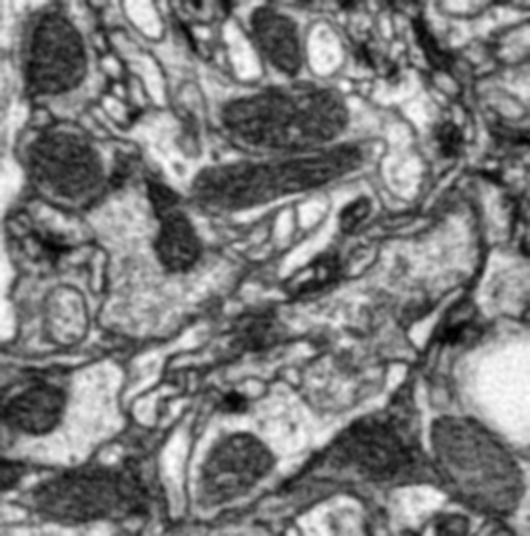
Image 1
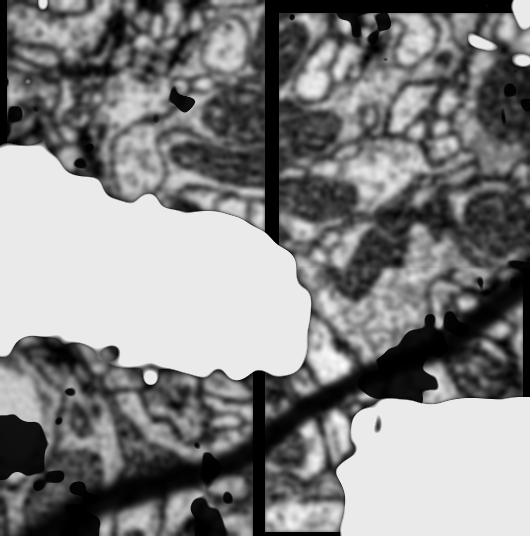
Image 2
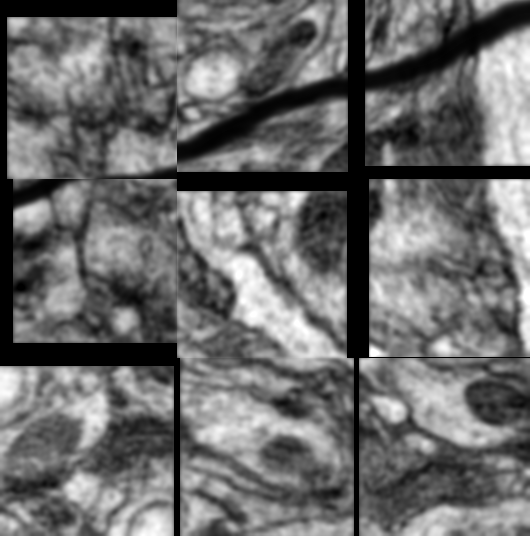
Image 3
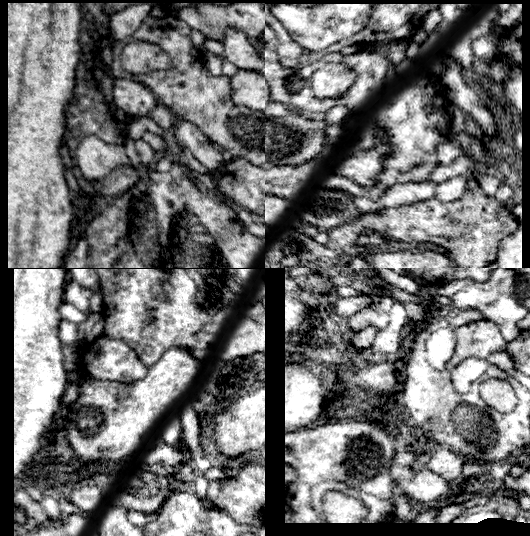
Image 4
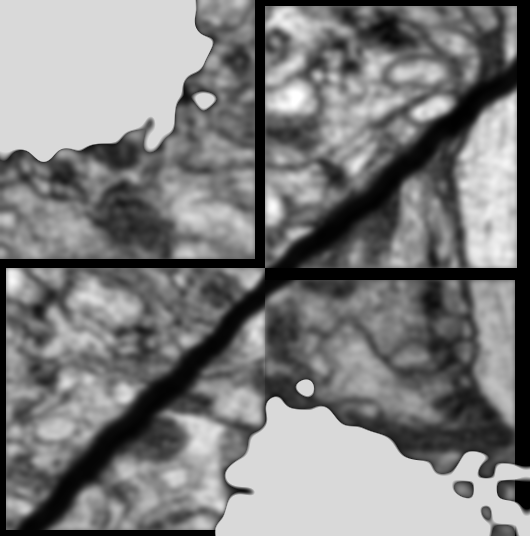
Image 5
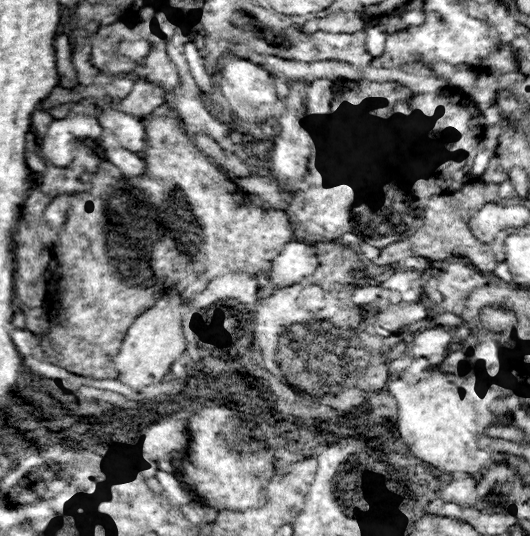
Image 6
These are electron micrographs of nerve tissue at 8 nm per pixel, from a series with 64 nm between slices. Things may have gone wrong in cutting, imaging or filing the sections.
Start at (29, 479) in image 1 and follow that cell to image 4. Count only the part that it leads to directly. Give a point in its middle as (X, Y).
(88, 499)

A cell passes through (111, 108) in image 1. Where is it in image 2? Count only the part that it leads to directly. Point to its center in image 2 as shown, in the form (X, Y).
(438, 149)

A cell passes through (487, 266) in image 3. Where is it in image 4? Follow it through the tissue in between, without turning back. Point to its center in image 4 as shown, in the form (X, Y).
(74, 294)

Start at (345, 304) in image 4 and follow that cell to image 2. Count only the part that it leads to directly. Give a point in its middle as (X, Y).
(229, 388)

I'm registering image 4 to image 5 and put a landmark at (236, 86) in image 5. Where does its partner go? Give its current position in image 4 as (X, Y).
(294, 105)

